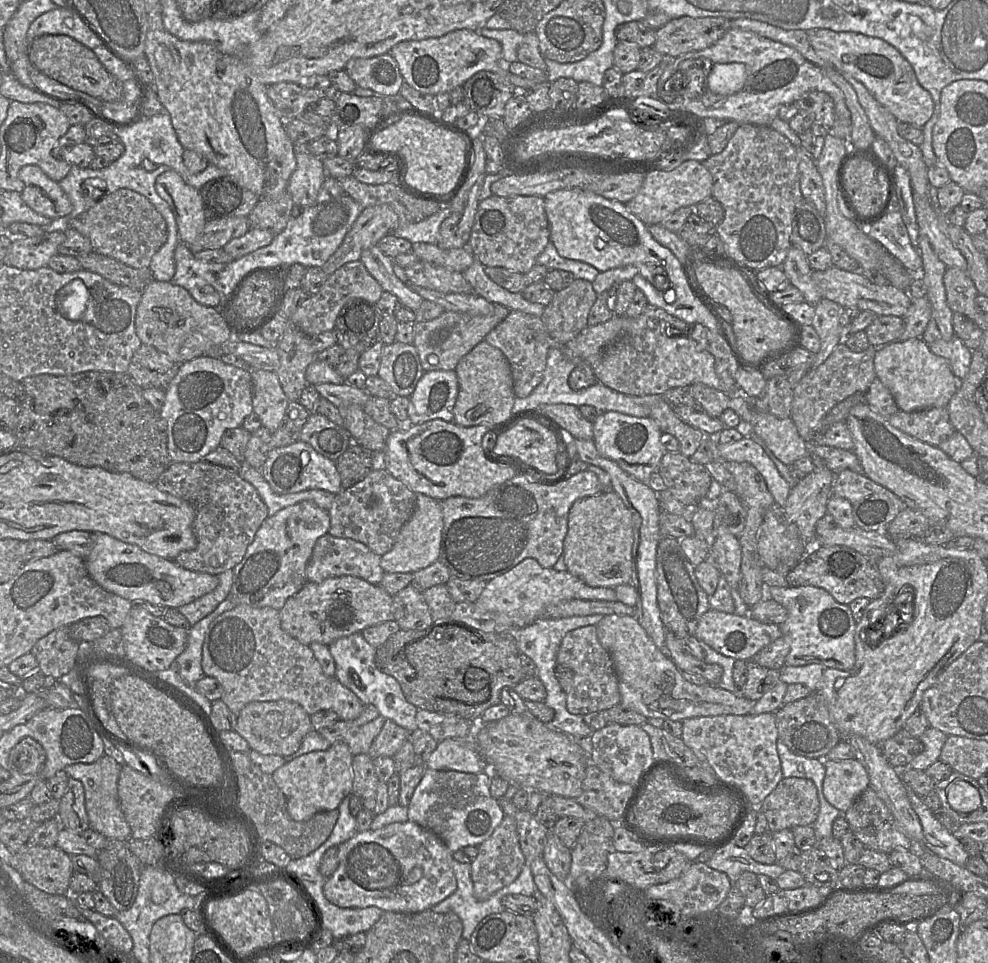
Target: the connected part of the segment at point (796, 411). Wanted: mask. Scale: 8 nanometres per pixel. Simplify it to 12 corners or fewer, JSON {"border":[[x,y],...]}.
{"border":[[843,342],[794,386],[790,418],[804,441],[877,377],[877,348]]}

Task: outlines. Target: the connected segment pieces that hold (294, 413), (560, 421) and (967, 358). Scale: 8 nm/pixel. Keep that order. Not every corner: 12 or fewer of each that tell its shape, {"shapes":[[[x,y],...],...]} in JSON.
{"shapes":[[[290,402],[268,452],[299,440],[311,413]],[[579,407],[532,409],[575,439],[593,440],[593,423]],[[956,335],[927,344],[945,358],[959,379],[970,369],[972,351]]]}

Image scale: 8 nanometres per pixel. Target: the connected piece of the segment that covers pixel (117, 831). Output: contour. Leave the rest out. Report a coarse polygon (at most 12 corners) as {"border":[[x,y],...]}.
{"border":[[103,755],[64,768],[83,784],[89,827],[127,840],[121,767]]}

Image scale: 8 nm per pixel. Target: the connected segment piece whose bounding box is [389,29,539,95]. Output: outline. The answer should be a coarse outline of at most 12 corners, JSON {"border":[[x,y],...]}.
{"border":[[469,29],[405,40],[389,53],[404,80],[432,95],[480,71],[517,91],[539,84],[501,63],[501,44]]}

